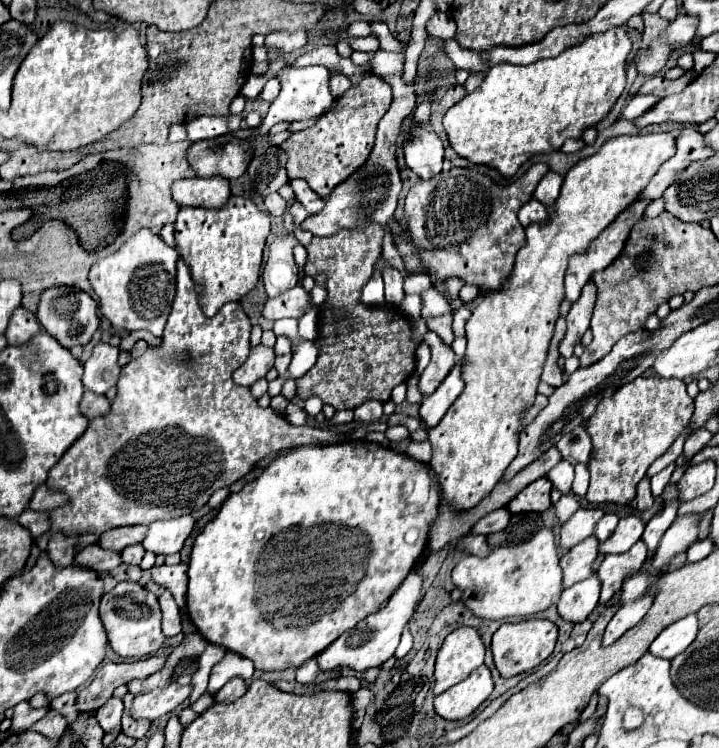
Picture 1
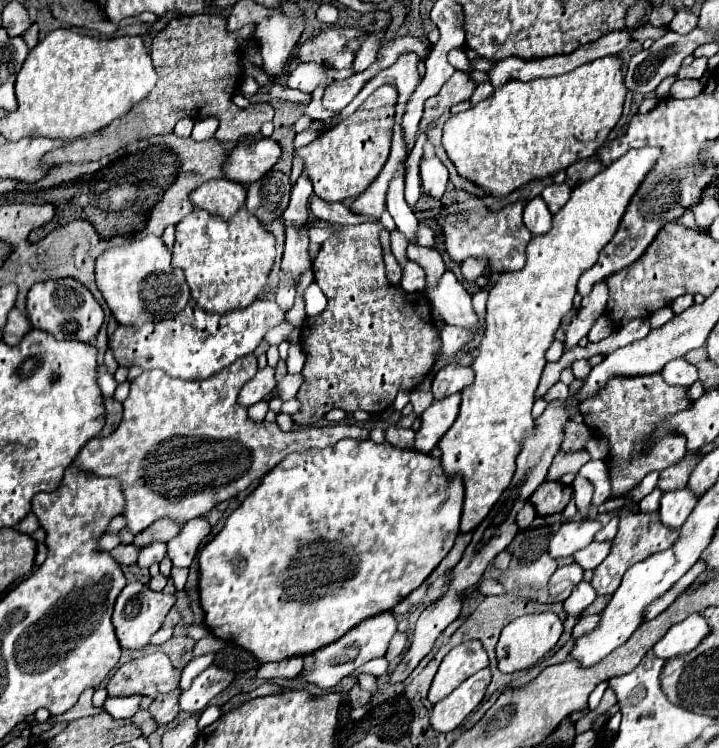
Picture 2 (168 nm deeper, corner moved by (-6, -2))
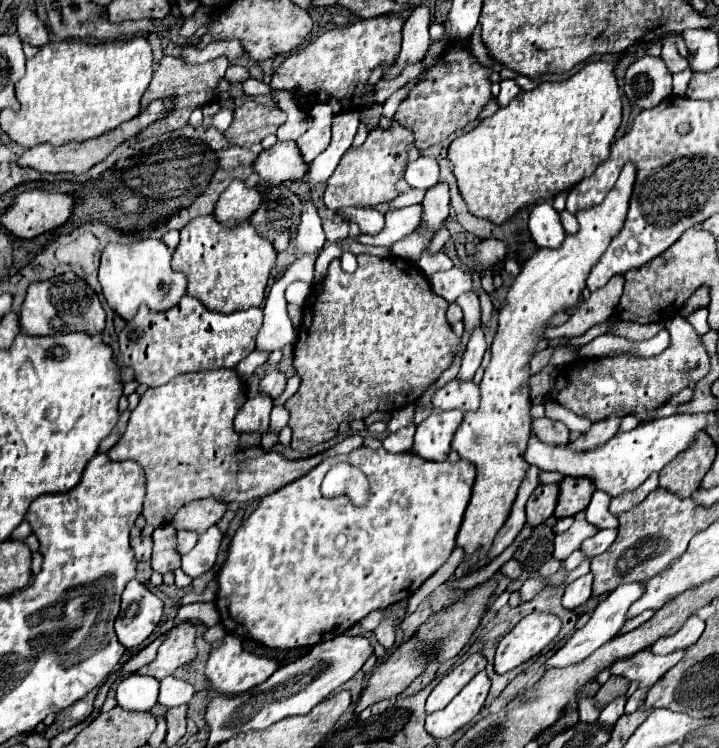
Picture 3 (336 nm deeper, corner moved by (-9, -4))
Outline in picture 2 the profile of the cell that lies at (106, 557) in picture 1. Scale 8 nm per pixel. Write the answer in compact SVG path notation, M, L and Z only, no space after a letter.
M119 545L119 547L115 547L115 549L111 551L111 555L113 555L123 567L127 567L127 565L137 563L139 551L141 551L141 547L137 547L137 545Z

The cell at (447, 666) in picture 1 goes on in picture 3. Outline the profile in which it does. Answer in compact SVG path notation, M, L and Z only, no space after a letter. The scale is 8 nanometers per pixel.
M472 653L466 661L456 665L452 671L448 671L438 685L432 689L426 701L426 713L434 713L436 709L444 709L472 679L472 675L478 675L486 667L486 659L482 653Z

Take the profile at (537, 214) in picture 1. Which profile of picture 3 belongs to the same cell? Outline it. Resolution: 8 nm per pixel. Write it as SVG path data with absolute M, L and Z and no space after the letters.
M536 203L530 211L530 235L538 247L560 247L564 241L564 229L558 211L550 203Z

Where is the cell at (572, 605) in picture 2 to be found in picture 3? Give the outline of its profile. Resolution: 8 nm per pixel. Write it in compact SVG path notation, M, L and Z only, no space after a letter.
M588 573L566 587L564 597L562 597L562 605L566 609L576 609L582 603L586 603L590 599L590 595L592 595L592 575Z

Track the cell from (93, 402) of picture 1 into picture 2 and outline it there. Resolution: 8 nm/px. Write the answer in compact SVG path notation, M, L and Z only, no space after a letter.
M111 397L105 399L105 409L107 409L107 423L101 431L101 437L111 435L117 429L117 425L121 423L121 417L123 417L123 405L119 401L111 399Z

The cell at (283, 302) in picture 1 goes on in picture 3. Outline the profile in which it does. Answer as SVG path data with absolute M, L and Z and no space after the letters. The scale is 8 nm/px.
M184 295L184 299L178 303L178 307L172 307L164 313L154 313L148 307L140 307L134 319L126 323L126 327L120 331L120 351L116 355L116 363L122 367L132 367L134 377L138 383L146 383L148 387L164 385L174 375L180 373L194 373L194 371L206 371L206 369L230 369L236 367L238 361L242 361L250 351L256 349L256 335L262 327L262 309L246 309L246 311L234 311L234 313L216 313L206 309L196 297Z

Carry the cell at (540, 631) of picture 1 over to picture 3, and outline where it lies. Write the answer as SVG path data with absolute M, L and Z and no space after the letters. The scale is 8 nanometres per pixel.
M550 613L526 615L510 633L502 637L496 649L496 673L508 673L524 661L538 655L558 633L562 621Z

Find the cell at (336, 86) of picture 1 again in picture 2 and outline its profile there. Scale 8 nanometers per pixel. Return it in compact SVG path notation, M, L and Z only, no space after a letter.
M351 27L327 28L299 47L297 59L299 61L317 61L323 65L331 65L335 69L351 69L355 53L345 51L344 47L348 41L364 33L367 33L365 29Z

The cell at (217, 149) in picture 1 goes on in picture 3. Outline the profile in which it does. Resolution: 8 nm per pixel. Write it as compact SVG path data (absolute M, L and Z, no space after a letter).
M278 141L270 149L262 149L256 161L252 163L254 173L260 177L260 185L278 185L284 181L296 181L308 171L308 163L302 161L302 155L294 141Z

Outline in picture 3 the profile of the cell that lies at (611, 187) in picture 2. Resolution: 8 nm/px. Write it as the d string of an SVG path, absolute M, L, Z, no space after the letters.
M626 163L616 185L608 191L600 205L576 211L576 233L566 233L566 239L558 249L538 249L522 265L520 275L514 279L506 299L498 307L498 331L492 341L490 365L486 367L480 383L480 407L476 411L464 413L464 421L452 439L452 449L476 467L472 499L456 539L456 545L464 547L466 557L478 547L482 549L476 569L486 563L486 551L504 525L504 519L508 517L508 511L516 499L516 491L528 469L524 451L532 433L532 403L528 395L528 379L532 375L530 361L536 355L538 345L544 341L544 331L550 325L550 319L558 311L568 311L578 305L590 269L598 263L610 241L624 227L634 179L636 167L634 163Z

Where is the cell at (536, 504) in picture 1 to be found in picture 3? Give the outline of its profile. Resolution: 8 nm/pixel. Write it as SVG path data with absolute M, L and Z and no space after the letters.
M564 477L562 483L558 483L560 495L558 495L558 505L554 515L560 517L574 517L578 511L588 507L588 499L592 497L592 483L588 479L572 479Z

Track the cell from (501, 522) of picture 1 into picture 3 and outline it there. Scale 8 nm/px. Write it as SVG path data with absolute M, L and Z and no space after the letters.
M540 485L526 503L526 523L532 527L542 525L556 507L558 485Z

